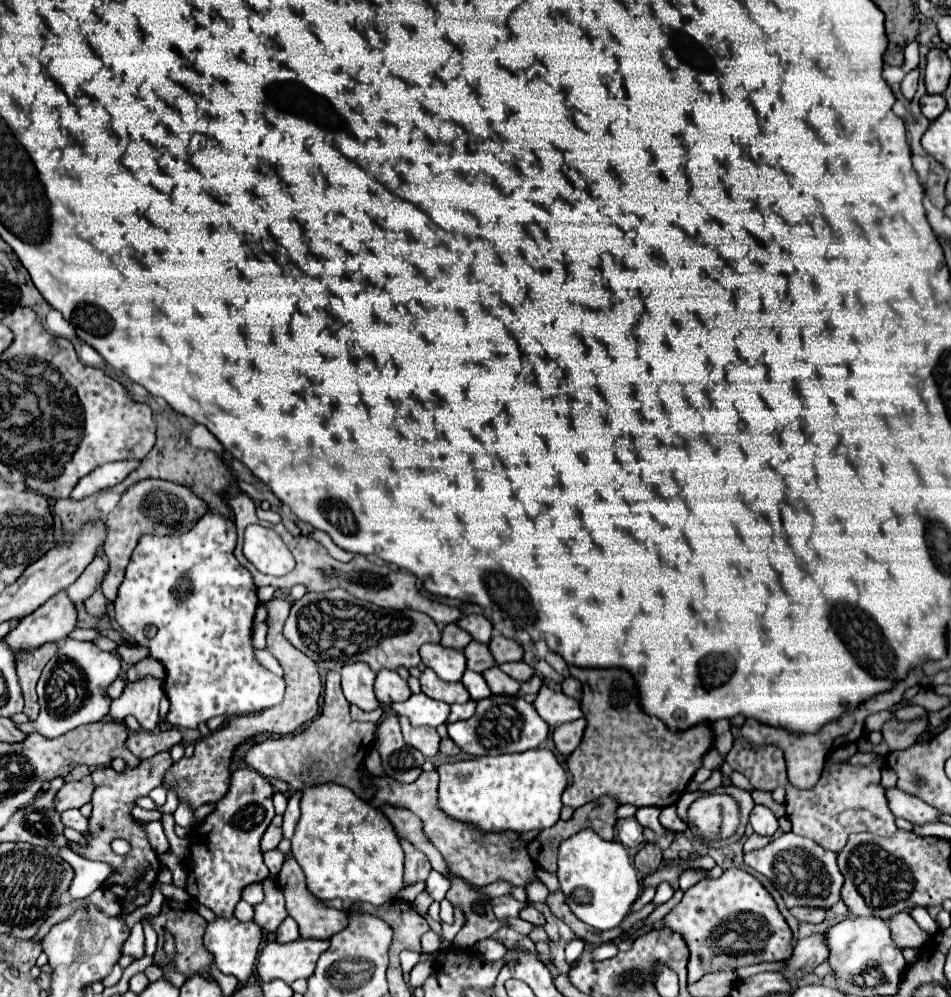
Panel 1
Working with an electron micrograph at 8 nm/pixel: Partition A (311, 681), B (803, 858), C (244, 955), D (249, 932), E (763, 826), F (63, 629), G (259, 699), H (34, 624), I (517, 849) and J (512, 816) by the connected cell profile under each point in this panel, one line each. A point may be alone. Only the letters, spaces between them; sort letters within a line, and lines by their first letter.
A
B
C D
E
F H
G
I
J

